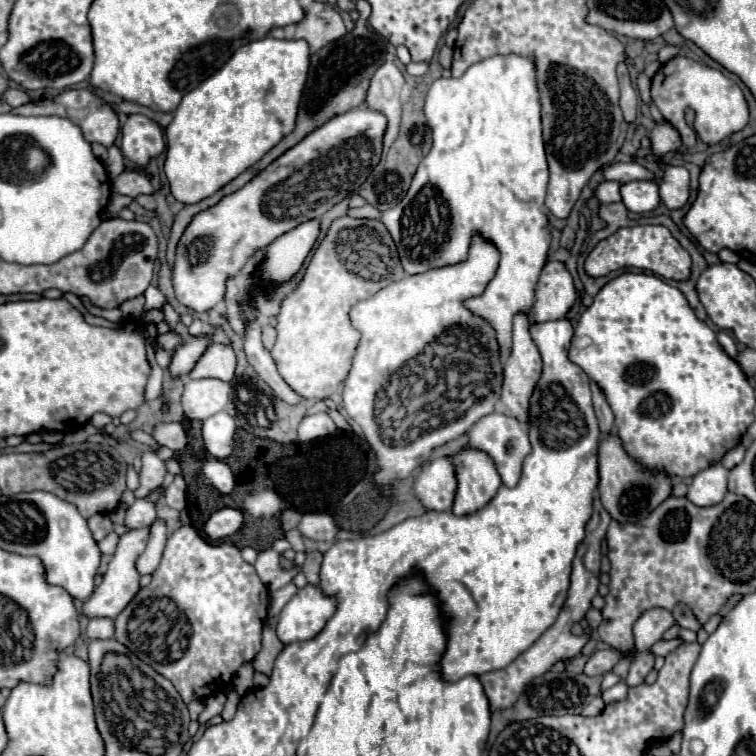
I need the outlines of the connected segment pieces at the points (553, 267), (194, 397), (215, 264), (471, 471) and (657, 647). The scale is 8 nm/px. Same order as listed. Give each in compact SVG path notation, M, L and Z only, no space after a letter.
M548 262L540 274L540 282L536 288L534 320L536 322L560 320L572 308L574 300L576 300L576 290L572 274L568 272L566 264Z
M216 378L188 380L184 384L184 394L182 394L184 414L190 420L204 422L206 418L226 410L226 406L234 400L234 396L236 396L234 386L222 380Z
M364 106L354 108L342 116L334 116L334 120L328 120L326 124L322 124L322 128L316 128L314 132L310 132L310 136L306 136L296 146L278 156L240 190L224 196L218 204L198 212L178 242L176 260L172 268L174 292L180 304L196 312L206 312L214 308L218 302L222 302L226 294L226 280L236 276L256 250L266 248L272 240L296 228L298 224L312 218L320 218L334 204L356 192L380 160L384 130L386 118Z
M470 446L456 450L450 460L456 468L458 480L452 512L464 516L486 506L502 484L494 460L484 450Z
M674 638L674 640L670 640L670 642L664 642L664 640L660 640L658 644L654 644L654 648L652 648L652 652L656 654L656 656L666 656L668 652L672 652L672 650L676 650L678 646L680 646L682 642L678 640L678 638Z

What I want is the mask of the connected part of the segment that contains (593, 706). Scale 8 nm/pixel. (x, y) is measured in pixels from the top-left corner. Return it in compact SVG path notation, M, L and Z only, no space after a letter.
M600 695L596 696L590 702L590 704L588 704L588 706L584 708L584 710L582 711L582 715L588 717L597 716L598 714L600 714L600 712L602 712L604 707L605 707L605 703L603 702L601 696Z

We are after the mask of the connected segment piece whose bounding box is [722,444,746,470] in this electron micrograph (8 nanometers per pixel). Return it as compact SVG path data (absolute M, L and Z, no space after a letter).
M738 444L736 448L732 448L732 450L722 458L722 466L724 466L724 468L728 468L728 470L730 470L730 468L734 468L734 464L740 464L740 462L742 462L744 452L746 452L746 450L742 448L742 444Z

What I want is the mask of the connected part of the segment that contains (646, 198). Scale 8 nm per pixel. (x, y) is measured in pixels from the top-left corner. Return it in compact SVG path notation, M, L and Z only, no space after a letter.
M632 180L620 188L622 202L632 212L650 212L660 204L658 184L650 180Z

